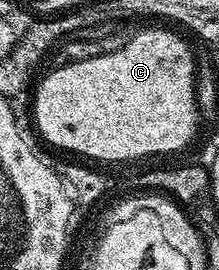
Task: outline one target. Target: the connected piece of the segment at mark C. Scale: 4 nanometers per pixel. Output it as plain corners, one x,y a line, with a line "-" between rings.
147,28
144,32
139,32
136,36
133,34
127,36
127,41
125,42
125,46
121,46
121,50
113,50
109,54
101,54
97,58
85,58
81,62
71,62
63,68
56,68
54,70
48,71
48,76
44,78
43,81
38,84
34,89
35,92
35,124
39,127
39,132
44,136
45,139
48,140
51,144
56,144
59,148
64,148
67,152
76,152
79,155
79,158
85,158
81,156
92,156
95,160
135,160
138,156
159,156
162,152
179,152
183,147
186,146
187,143
190,142
191,139
195,136
195,127
198,126
199,122
201,123
201,115
199,113
198,102
195,99
195,88
197,85
197,73
195,74
195,56
191,53
191,48
186,44
185,41
182,40
181,37
178,36
175,32
170,32
167,28

